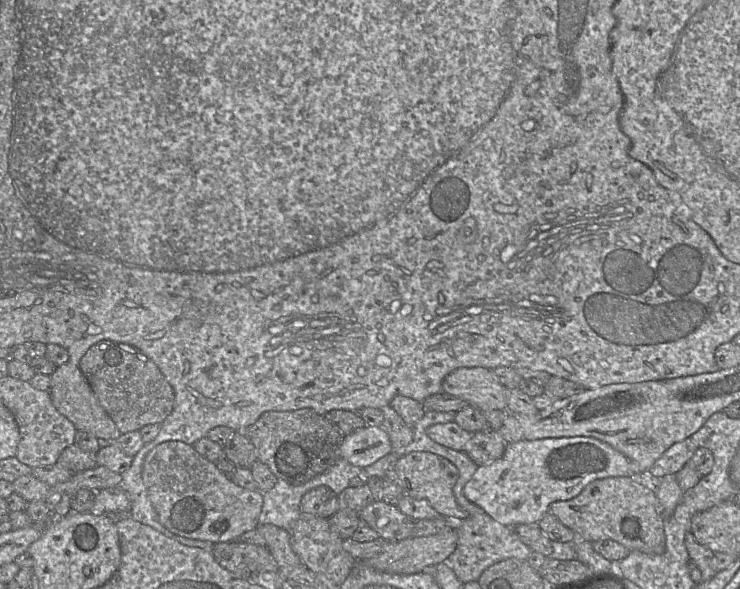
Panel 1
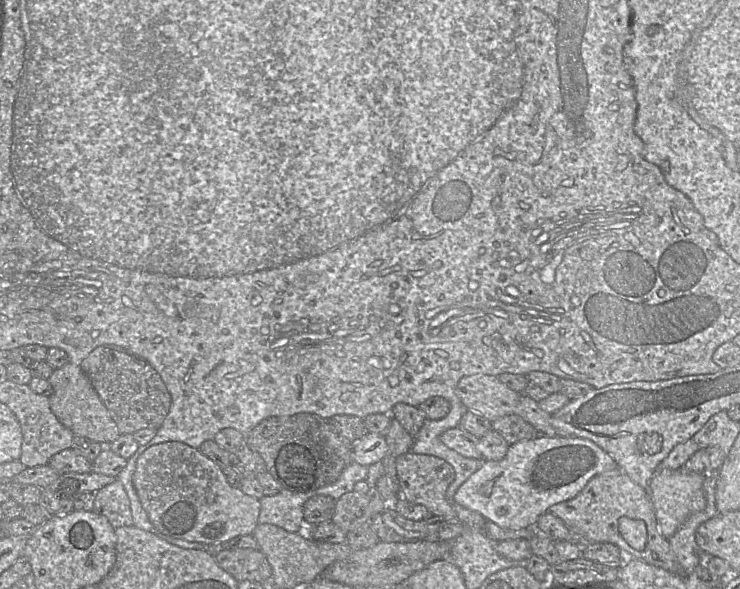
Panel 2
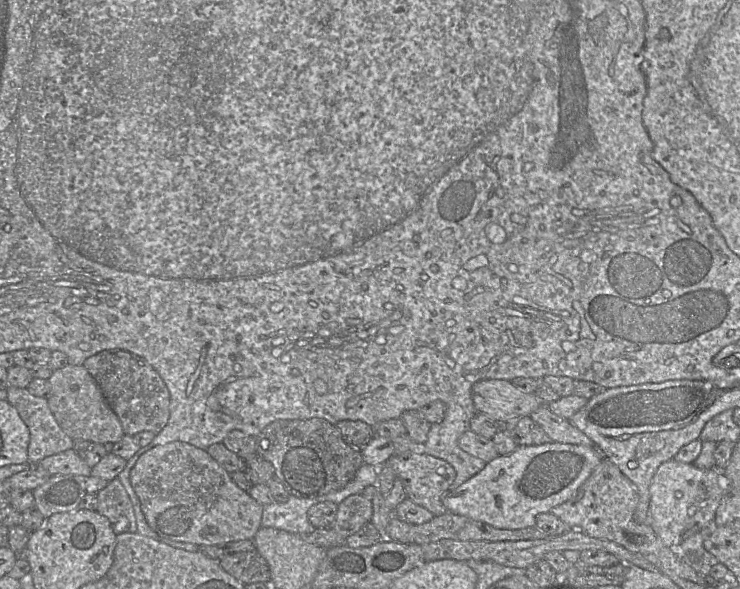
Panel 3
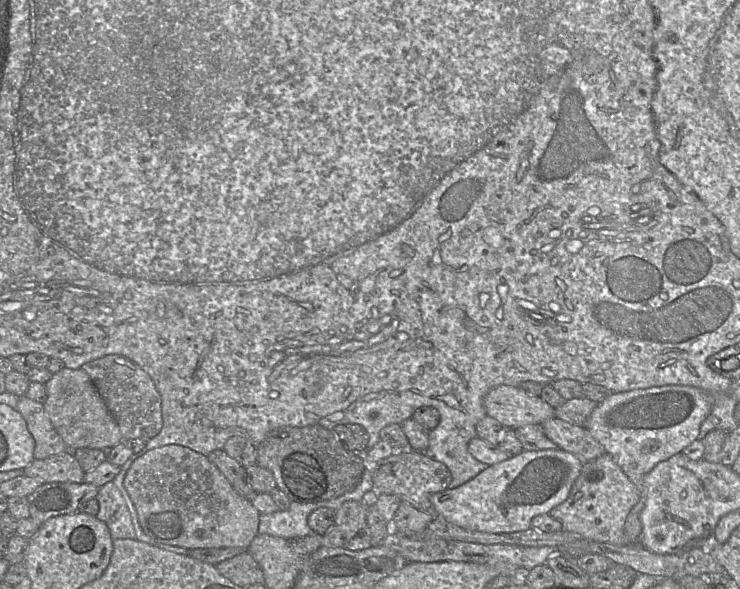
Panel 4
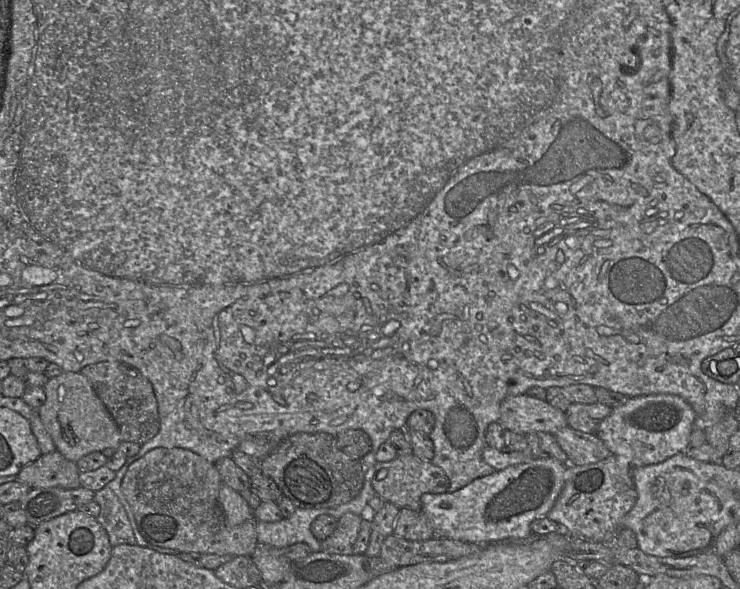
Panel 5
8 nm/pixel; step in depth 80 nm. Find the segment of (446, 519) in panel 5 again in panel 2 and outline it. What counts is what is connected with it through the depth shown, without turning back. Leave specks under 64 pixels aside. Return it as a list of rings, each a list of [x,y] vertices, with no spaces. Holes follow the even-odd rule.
[[[539,435],[535,439],[511,444],[505,457],[499,461],[484,461],[480,469],[460,486],[453,500],[501,528],[535,529],[539,517],[551,506],[574,498],[594,476],[617,467],[614,459],[589,439]]]

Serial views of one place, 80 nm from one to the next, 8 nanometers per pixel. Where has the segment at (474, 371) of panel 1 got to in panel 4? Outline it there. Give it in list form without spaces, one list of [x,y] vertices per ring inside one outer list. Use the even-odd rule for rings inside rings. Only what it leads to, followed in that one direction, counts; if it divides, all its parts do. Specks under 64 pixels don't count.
[[[499,385],[484,397],[486,415],[506,429],[538,424],[555,417],[555,408],[539,396],[529,395],[520,387]]]

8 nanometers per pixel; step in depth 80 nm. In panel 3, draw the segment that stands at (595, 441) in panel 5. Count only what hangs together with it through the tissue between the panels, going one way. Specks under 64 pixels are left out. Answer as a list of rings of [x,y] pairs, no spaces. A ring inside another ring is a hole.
[[[546,405],[540,406],[530,418],[538,424],[553,442],[594,446],[592,440],[569,420],[552,413]]]

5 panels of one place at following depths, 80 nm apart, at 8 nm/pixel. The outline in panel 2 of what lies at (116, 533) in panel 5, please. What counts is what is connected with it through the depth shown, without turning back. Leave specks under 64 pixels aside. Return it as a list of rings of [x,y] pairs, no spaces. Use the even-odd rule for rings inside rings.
[[[118,479],[95,493],[93,511],[105,516],[114,529],[133,525],[130,501]]]

